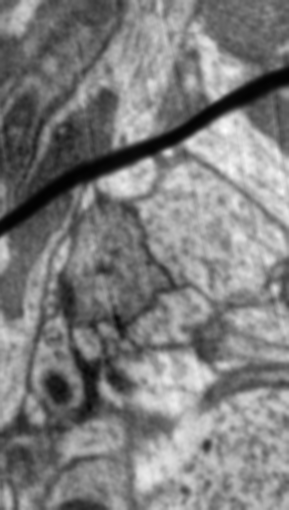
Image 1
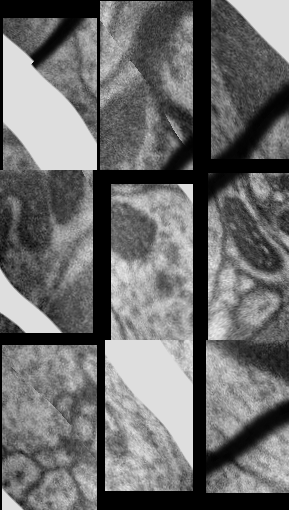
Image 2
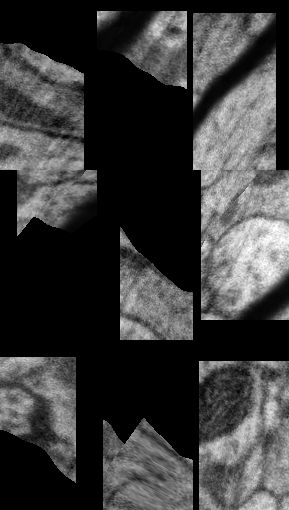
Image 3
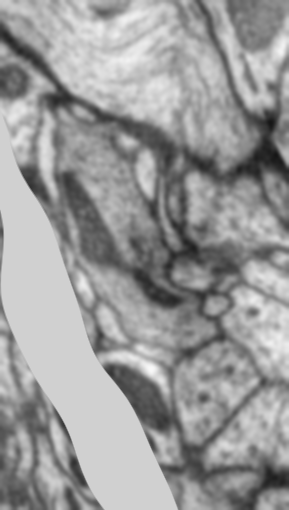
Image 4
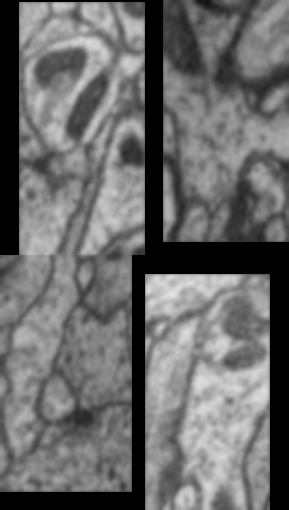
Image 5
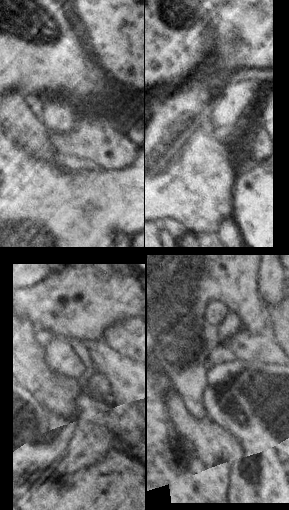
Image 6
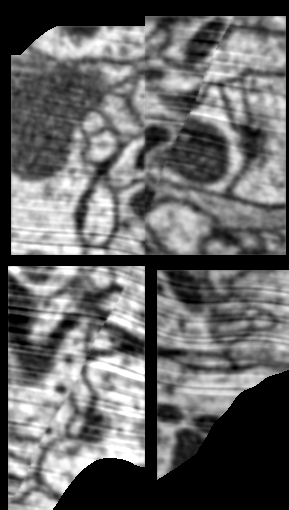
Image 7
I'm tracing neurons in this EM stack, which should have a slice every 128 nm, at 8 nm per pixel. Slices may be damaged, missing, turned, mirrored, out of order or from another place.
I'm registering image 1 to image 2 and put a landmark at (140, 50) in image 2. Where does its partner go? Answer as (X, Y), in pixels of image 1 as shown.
(119, 113)

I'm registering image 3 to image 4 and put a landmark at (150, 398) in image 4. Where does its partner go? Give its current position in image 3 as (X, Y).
(219, 412)

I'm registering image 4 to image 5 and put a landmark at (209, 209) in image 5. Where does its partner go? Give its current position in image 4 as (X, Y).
(245, 235)

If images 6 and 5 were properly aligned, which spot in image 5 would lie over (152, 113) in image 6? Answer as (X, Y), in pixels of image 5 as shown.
(229, 53)

